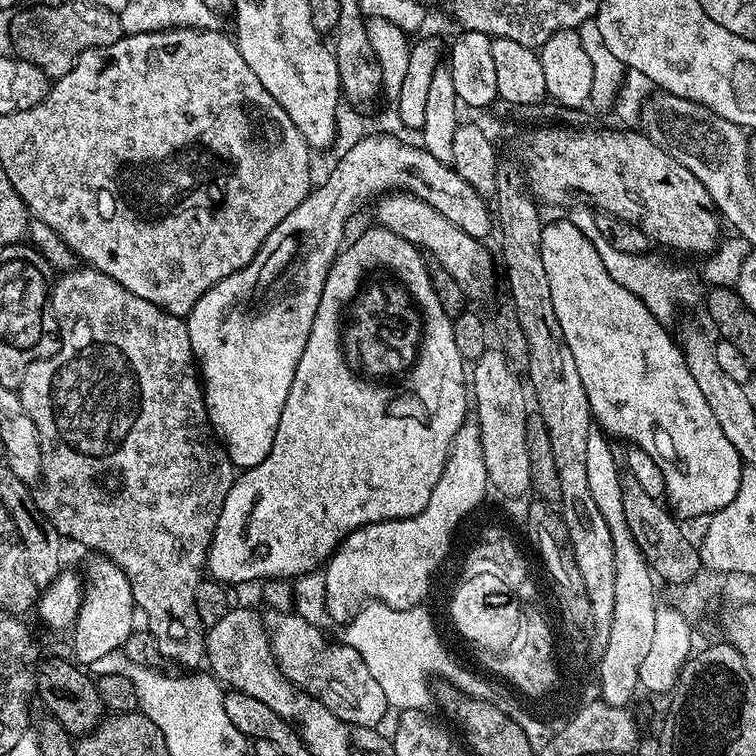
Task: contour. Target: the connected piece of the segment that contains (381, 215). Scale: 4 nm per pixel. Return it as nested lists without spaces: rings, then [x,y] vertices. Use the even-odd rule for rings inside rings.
[[[389,192],[381,195],[375,204],[375,223],[398,234],[398,238],[406,238],[406,242],[415,244],[429,257],[432,255],[437,260],[435,263],[458,282],[469,301],[480,300],[491,294],[492,279],[498,276],[497,269],[496,272],[492,269],[491,254],[471,236],[468,228],[454,226],[454,222],[450,222],[446,214],[438,214],[438,210],[430,206],[430,202],[422,202],[422,198],[418,198],[413,192]]]

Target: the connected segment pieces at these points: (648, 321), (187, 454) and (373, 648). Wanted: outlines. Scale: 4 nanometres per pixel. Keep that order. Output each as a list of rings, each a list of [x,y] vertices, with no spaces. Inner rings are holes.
[[[570,218],[552,221],[549,219],[545,223],[542,230],[542,262],[546,266],[546,278],[550,278],[550,298],[554,302],[554,314],[558,314],[558,326],[562,326],[562,334],[566,346],[570,346],[570,354],[574,354],[574,363],[578,365],[578,378],[582,378],[582,386],[586,386],[593,421],[609,437],[617,436],[620,440],[629,440],[630,443],[637,444],[664,471],[664,492],[668,495],[666,504],[677,517],[704,516],[703,518],[708,518],[712,513],[730,506],[730,502],[734,502],[734,494],[738,494],[738,482],[742,478],[745,465],[740,459],[740,452],[734,448],[730,438],[722,434],[722,426],[718,426],[718,418],[714,418],[702,390],[698,390],[698,382],[694,382],[694,374],[690,374],[690,366],[686,366],[683,347],[677,341],[676,344],[672,341],[671,334],[664,329],[667,327],[658,318],[654,318],[654,314],[650,314],[642,298],[630,294],[626,286],[618,286],[618,282],[610,278],[606,266],[602,266],[602,260],[598,258],[598,250],[594,250],[590,238],[586,238],[586,234],[582,234],[582,230],[578,230],[578,226],[574,226]]]
[[[76,266],[65,271],[60,281],[53,283],[50,288],[51,311],[60,311],[64,315],[64,345],[53,356],[45,355],[31,364],[26,370],[26,378],[22,378],[19,386],[20,401],[30,414],[34,426],[38,430],[38,442],[42,454],[42,470],[38,491],[35,493],[36,501],[46,518],[58,530],[58,534],[65,541],[81,544],[93,553],[105,556],[112,560],[126,574],[133,591],[133,602],[139,615],[144,615],[148,623],[147,635],[151,636],[155,647],[168,660],[177,660],[180,664],[192,668],[196,663],[203,661],[206,656],[206,628],[198,618],[198,610],[194,606],[194,594],[198,590],[202,579],[202,569],[208,562],[208,547],[218,522],[218,514],[222,514],[222,506],[226,502],[226,494],[232,489],[234,469],[232,460],[228,456],[228,449],[218,439],[217,433],[208,423],[208,407],[204,405],[202,380],[198,375],[198,365],[192,355],[188,325],[183,319],[164,309],[154,306],[154,302],[146,302],[146,298],[138,298],[130,294],[114,278],[102,274],[91,266]],[[107,472],[117,472],[120,475],[120,492],[107,496],[96,485],[96,479]]]
[[[369,602],[343,625],[343,643],[349,644],[358,654],[364,656],[370,674],[374,674],[382,694],[386,694],[389,705],[396,710],[427,709],[432,700],[432,688],[428,683],[432,676],[445,676],[452,684],[461,688],[468,698],[484,698],[489,695],[488,684],[479,680],[472,672],[463,672],[452,661],[444,649],[436,624],[424,606],[415,608],[392,608],[388,604]]]

